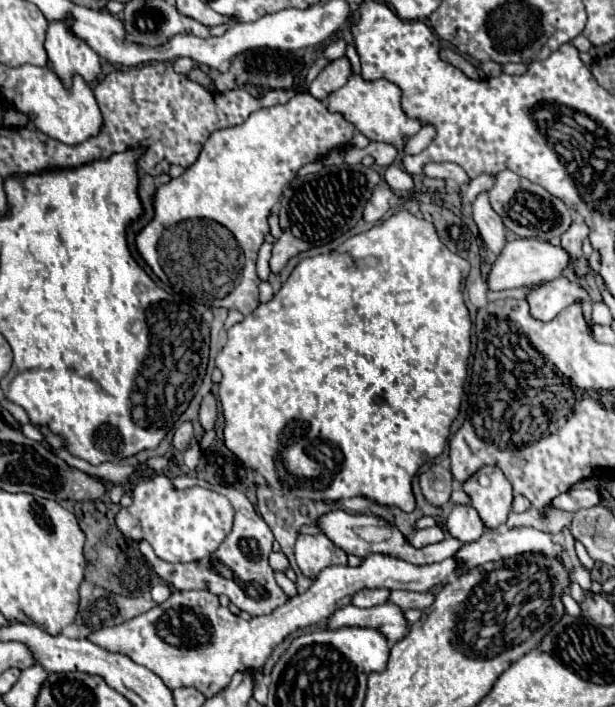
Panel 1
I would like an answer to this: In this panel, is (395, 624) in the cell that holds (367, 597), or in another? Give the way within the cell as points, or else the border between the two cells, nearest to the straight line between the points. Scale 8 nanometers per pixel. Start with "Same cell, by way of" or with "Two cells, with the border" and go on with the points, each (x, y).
Two cells, with the border (352, 604), (356, 605), (356, 607), (372, 608), (373, 606), (383, 605), (384, 603), (388, 602)

